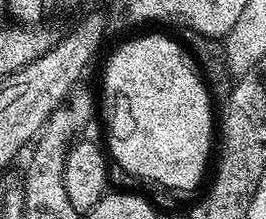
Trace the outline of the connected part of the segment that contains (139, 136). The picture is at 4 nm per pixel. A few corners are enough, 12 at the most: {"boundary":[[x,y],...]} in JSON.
{"boundary":[[182,42],[105,61],[108,156],[165,189],[211,161],[215,109]]}

